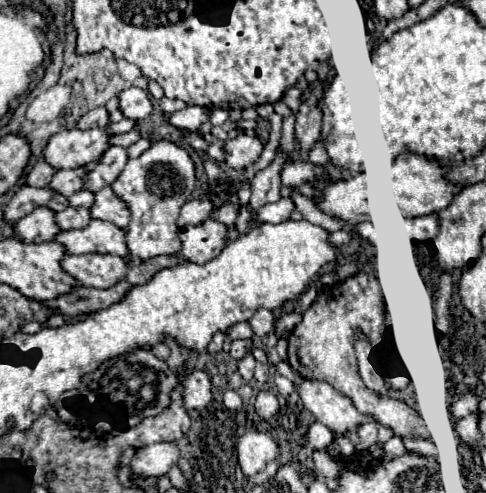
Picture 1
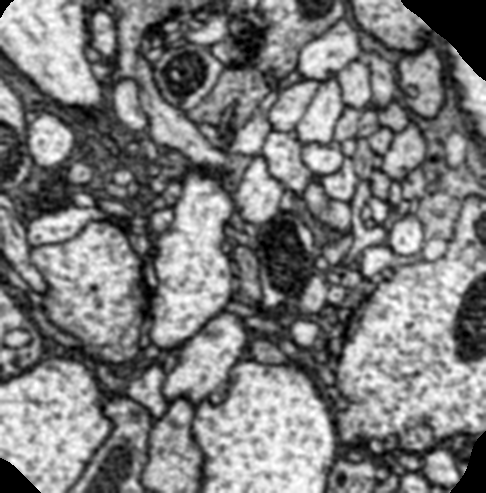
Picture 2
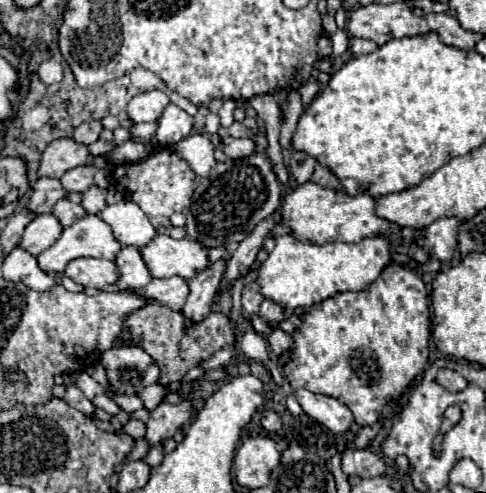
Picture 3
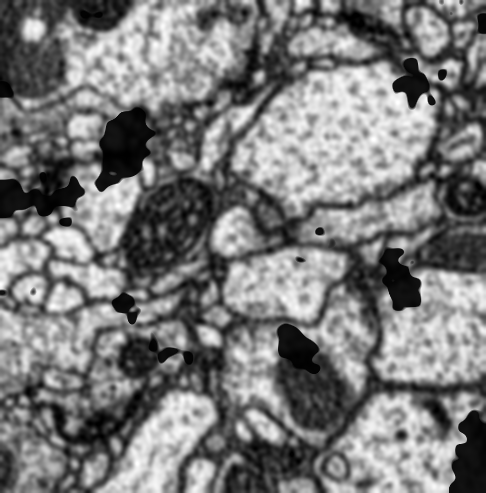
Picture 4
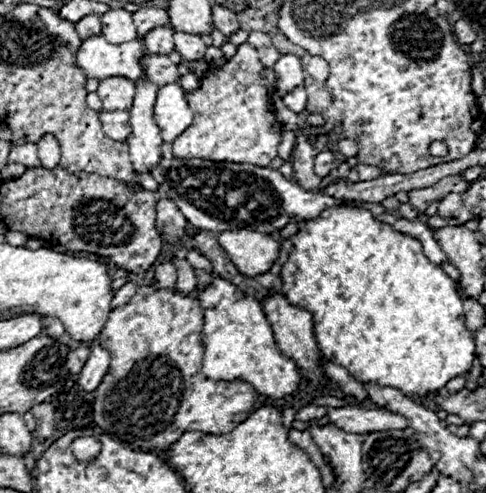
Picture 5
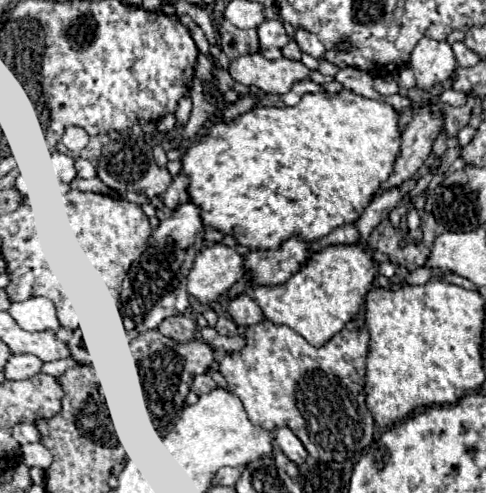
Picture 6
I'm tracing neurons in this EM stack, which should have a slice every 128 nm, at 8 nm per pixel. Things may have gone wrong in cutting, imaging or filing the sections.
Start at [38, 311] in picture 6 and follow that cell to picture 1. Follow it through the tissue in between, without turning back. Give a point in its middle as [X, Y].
[108, 208]

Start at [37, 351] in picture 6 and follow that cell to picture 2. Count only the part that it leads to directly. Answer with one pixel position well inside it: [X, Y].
[258, 195]

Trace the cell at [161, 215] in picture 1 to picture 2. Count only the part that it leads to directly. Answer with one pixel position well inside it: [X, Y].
[283, 152]

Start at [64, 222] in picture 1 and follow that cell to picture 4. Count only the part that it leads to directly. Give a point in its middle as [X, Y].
[3, 229]

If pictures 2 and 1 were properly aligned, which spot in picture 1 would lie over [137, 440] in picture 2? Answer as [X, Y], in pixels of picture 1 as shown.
[474, 204]

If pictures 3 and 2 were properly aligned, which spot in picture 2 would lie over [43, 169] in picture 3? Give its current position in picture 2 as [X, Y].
[411, 108]

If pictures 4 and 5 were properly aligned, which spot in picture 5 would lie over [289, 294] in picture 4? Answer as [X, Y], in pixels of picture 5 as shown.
[225, 339]

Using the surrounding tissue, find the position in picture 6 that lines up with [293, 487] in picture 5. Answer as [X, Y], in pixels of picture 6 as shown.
[454, 309]

